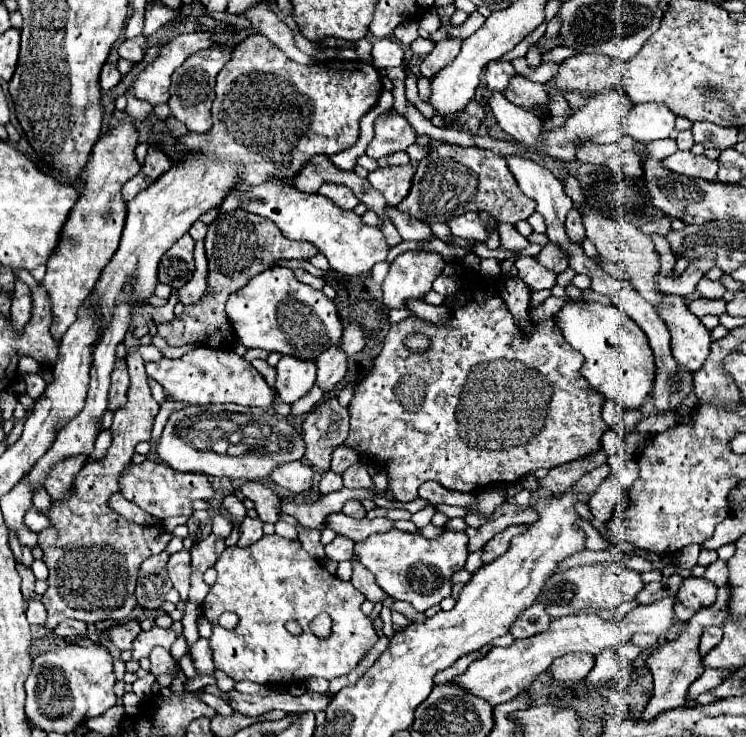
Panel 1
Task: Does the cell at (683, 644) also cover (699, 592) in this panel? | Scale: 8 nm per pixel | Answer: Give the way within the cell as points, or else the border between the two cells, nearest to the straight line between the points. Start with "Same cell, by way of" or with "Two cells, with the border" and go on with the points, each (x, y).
Two cells, with the border (686, 623), (700, 609), (711, 607), (715, 603), (717, 586)

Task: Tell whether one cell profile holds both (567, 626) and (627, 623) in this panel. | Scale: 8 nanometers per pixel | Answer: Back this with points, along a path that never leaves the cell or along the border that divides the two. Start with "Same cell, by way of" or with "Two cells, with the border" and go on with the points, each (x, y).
Same cell, by way of (574, 620), (620, 636)

